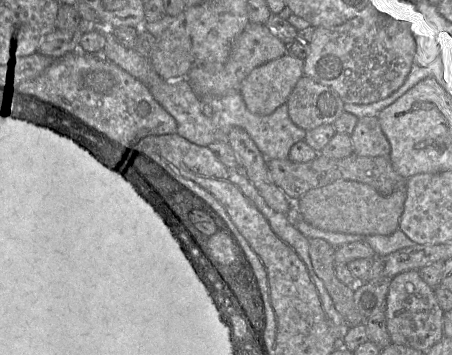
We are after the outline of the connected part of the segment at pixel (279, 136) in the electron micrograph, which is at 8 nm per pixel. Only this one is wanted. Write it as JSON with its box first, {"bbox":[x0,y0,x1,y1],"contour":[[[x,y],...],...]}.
{"bbox":[219,92,307,160],"contour":[[[240,92],[219,96],[219,100],[219,108],[223,108],[227,112],[227,126],[243,128],[268,160],[287,159],[291,147],[306,137],[307,131],[291,120],[286,103],[277,107],[268,115],[258,115],[247,109]]]}

